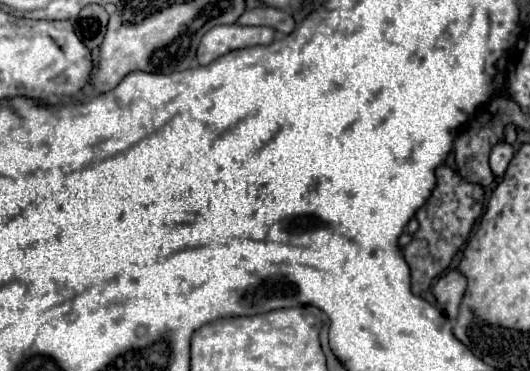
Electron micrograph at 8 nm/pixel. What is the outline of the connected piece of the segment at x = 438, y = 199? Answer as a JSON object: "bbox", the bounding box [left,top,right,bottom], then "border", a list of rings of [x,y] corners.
{"bbox":[403,166,483,296],"border":[[[449,166],[437,168],[437,186],[429,198],[431,200],[427,200],[427,204],[417,212],[419,230],[415,232],[413,240],[403,248],[403,258],[411,268],[411,290],[417,296],[427,290],[441,272],[449,268],[453,256],[467,240],[473,222],[483,210],[483,188],[479,188],[477,184],[467,184]]]}

